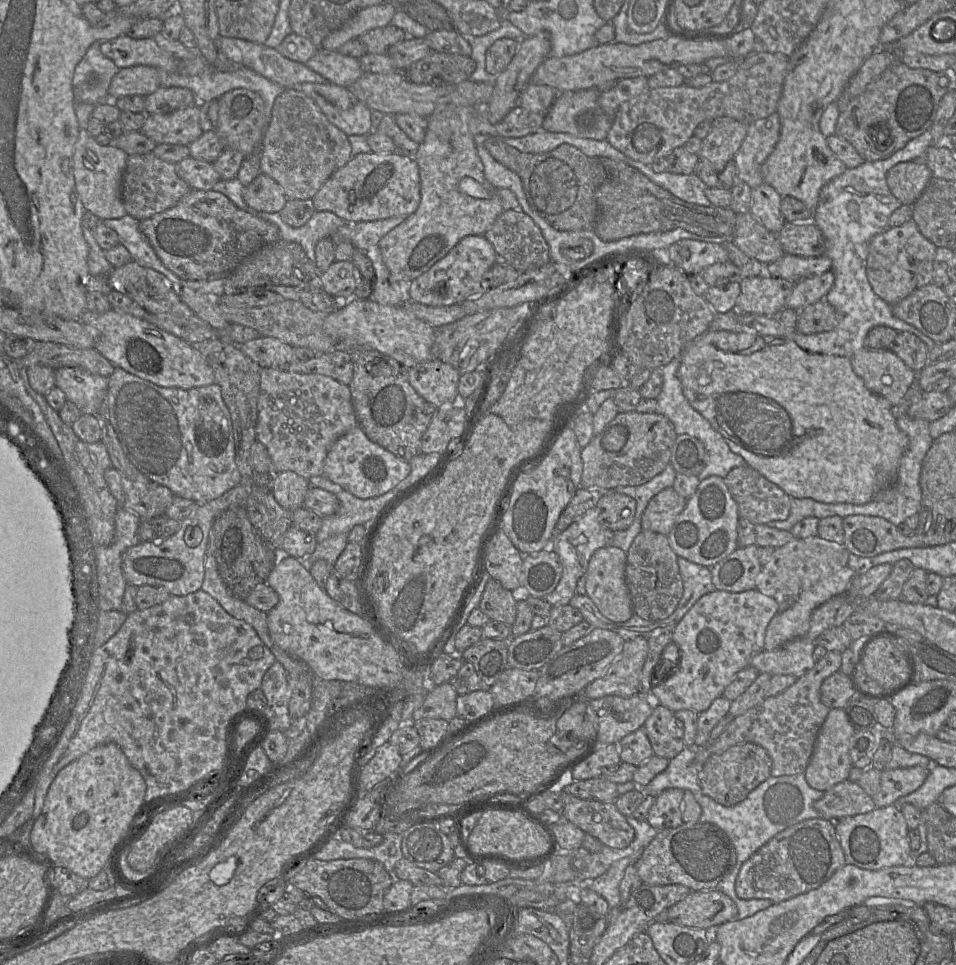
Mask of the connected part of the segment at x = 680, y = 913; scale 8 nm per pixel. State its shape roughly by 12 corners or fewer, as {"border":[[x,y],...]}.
{"border":[[718,889],[691,891],[668,909],[671,923],[713,931],[736,918]]}

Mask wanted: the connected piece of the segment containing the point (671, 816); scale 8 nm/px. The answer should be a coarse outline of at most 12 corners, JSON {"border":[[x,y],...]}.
{"border":[[684,790],[655,797],[647,821],[657,831],[682,819]]}

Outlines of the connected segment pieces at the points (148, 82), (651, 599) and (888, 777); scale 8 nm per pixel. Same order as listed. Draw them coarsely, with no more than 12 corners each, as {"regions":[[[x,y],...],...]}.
{"regions":[[[122,68],[112,78],[109,100],[145,97],[159,87],[158,71]],[[642,530],[627,551],[634,614],[677,609],[683,580],[668,536]],[[885,769],[873,796],[876,807],[917,790],[930,770]]]}

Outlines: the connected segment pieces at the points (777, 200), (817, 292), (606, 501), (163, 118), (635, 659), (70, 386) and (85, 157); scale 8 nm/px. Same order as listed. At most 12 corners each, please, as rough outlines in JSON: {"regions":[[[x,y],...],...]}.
{"regions":[[[763,183],[752,189],[749,213],[777,234],[786,222],[782,196]],[[829,270],[796,282],[785,307],[800,311],[825,298]],[[608,490],[598,522],[613,532],[634,521],[634,498]],[[196,104],[146,114],[140,132],[188,146],[203,133]],[[648,640],[624,643],[603,676],[583,690],[585,700],[638,692]],[[55,369],[55,386],[82,413],[105,408],[108,377]],[[87,129],[74,145],[75,187],[101,220],[127,215],[128,154]]]}

